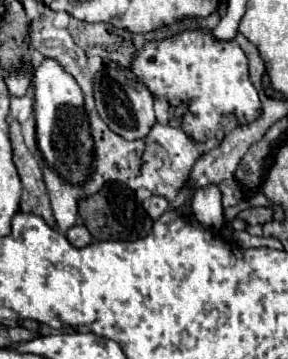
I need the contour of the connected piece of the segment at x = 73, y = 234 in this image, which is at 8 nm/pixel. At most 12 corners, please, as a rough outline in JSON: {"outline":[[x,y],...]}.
{"outline":[[84,225],[68,229],[66,237],[74,247],[86,247],[92,235]]}

